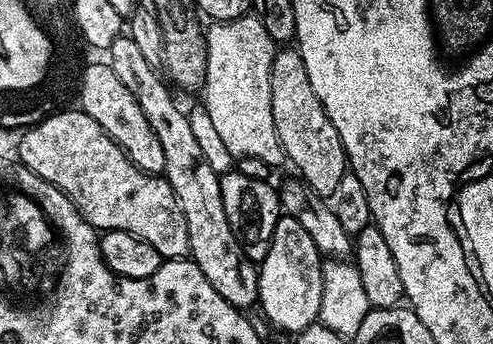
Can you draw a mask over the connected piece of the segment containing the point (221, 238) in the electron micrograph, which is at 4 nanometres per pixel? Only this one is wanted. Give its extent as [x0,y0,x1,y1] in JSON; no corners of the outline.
[109,36,259,311]

